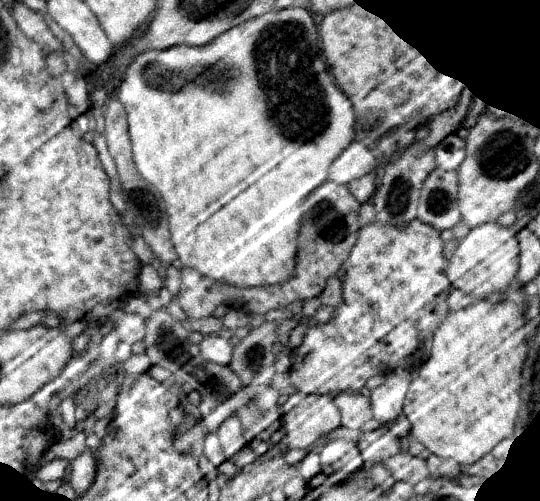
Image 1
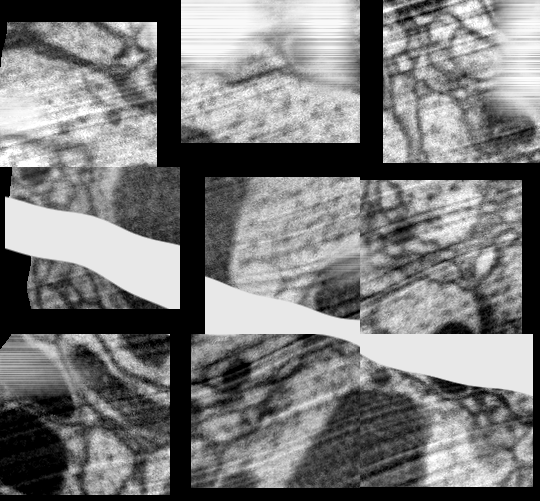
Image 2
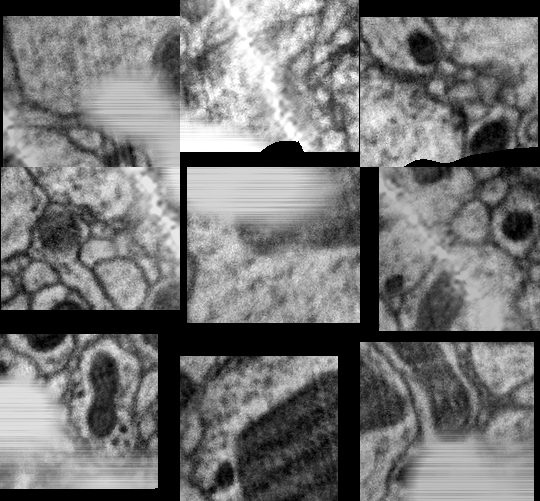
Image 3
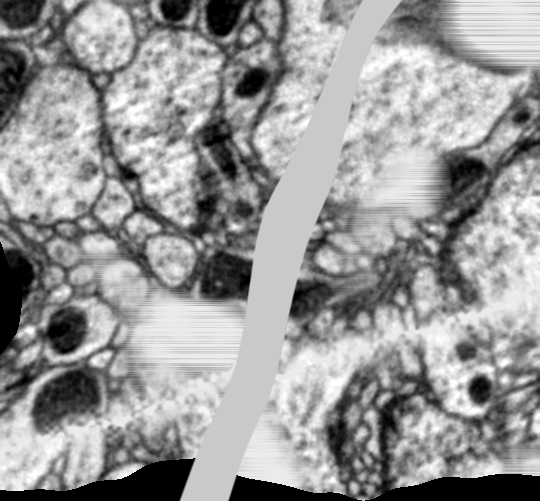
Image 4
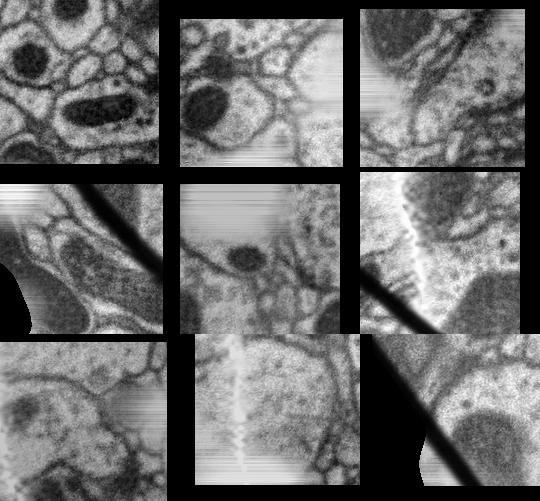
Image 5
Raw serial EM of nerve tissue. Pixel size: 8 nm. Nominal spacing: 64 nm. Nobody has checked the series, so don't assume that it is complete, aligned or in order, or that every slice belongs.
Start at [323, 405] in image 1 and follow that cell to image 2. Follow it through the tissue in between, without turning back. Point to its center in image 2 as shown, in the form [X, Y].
[476, 58]

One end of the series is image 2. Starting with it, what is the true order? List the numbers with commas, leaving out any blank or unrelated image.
2, 3, 5, 4, 1

